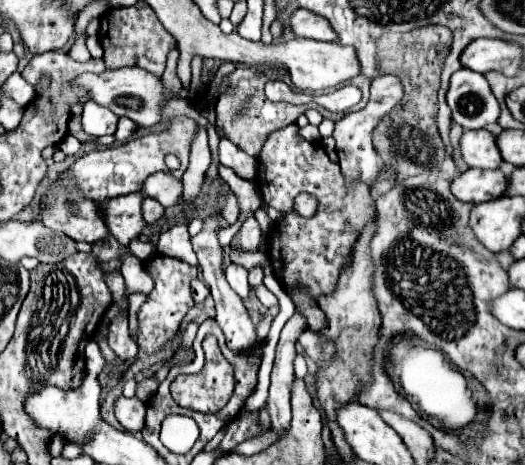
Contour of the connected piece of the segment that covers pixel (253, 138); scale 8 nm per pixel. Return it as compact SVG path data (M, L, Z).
M236 67L228 75L228 91L222 93L220 99L218 99L218 103L216 103L216 115L218 115L216 127L222 129L222 135L226 139L230 139L238 149L242 149L244 153L248 153L250 157L258 157L260 151L262 151L262 147L264 147L264 143L266 143L266 139L270 137L270 133L274 133L278 129L284 129L290 123L296 123L296 119L308 107L314 106L324 118L330 118L336 122L342 119L348 110L360 111L366 105L366 101L360 99L360 103L356 107L352 105L346 111L334 113L334 111L328 111L326 107L322 107L318 103L300 103L300 105L294 105L294 103L272 103L264 95L264 85L272 77L274 77L274 71L260 71L260 69L252 69L252 67Z

